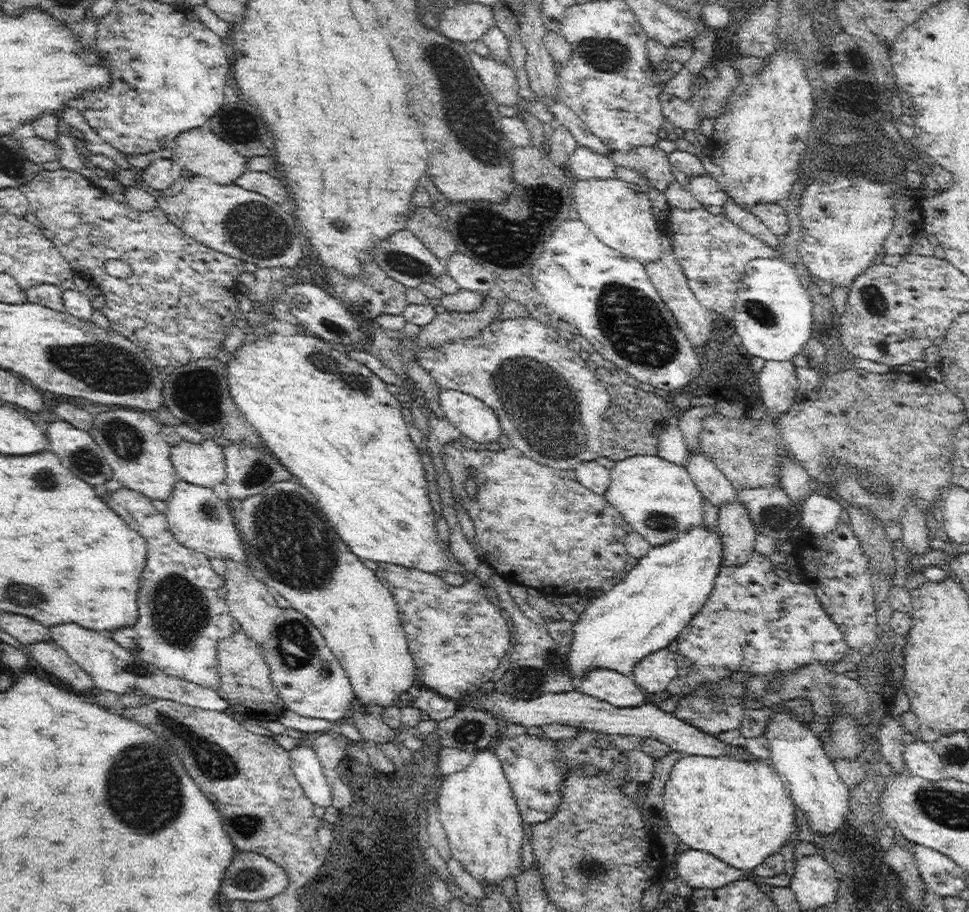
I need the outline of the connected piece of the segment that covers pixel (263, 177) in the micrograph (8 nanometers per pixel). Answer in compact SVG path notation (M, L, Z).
M248 170L236 180L235 184L246 190L260 193L278 204L288 201L286 184L280 181L280 178L274 178L268 173Z

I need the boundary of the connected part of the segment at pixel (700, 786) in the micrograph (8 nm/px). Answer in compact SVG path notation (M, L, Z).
M721 753L720 756L685 754L671 768L669 778L665 783L663 800L667 811L668 824L670 824L671 830L680 836L682 842L686 842L690 848L696 848L696 850L708 850L708 852L716 854L720 860L732 866L743 868L748 875L750 868L758 866L767 856L779 852L779 849L786 844L787 839L792 837L791 832L795 827L795 803L791 799L791 791L788 789L788 786L782 783L780 775L769 760L760 760L755 757L736 756L733 753Z

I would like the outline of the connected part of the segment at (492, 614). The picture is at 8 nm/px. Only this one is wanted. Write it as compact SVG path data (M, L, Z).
M485 559L480 560L479 564L479 569L471 574L468 581L459 585L448 585L442 576L430 575L395 564L378 563L378 568L375 570L377 579L381 580L396 601L399 621L402 623L409 651L417 666L419 684L452 698L458 709L464 707L464 700L460 700L464 692L474 692L482 688L484 682L496 678L498 664L512 643L508 631L508 619L498 612L484 594L484 583L489 581L492 574L496 574L496 570L487 564Z

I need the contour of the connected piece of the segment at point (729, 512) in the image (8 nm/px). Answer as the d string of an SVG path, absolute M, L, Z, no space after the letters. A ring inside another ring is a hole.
M740 501L719 510L716 538L720 539L720 568L738 568L755 553L755 530Z

